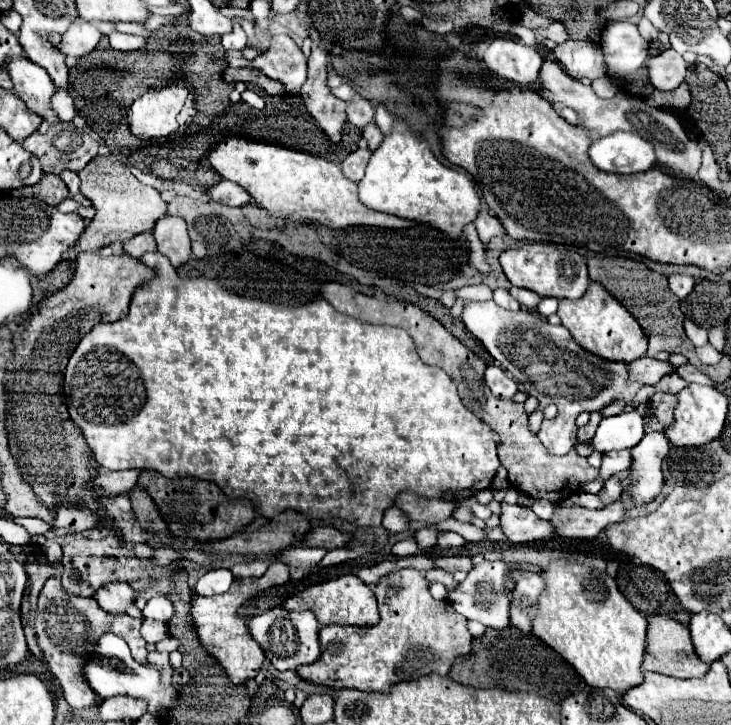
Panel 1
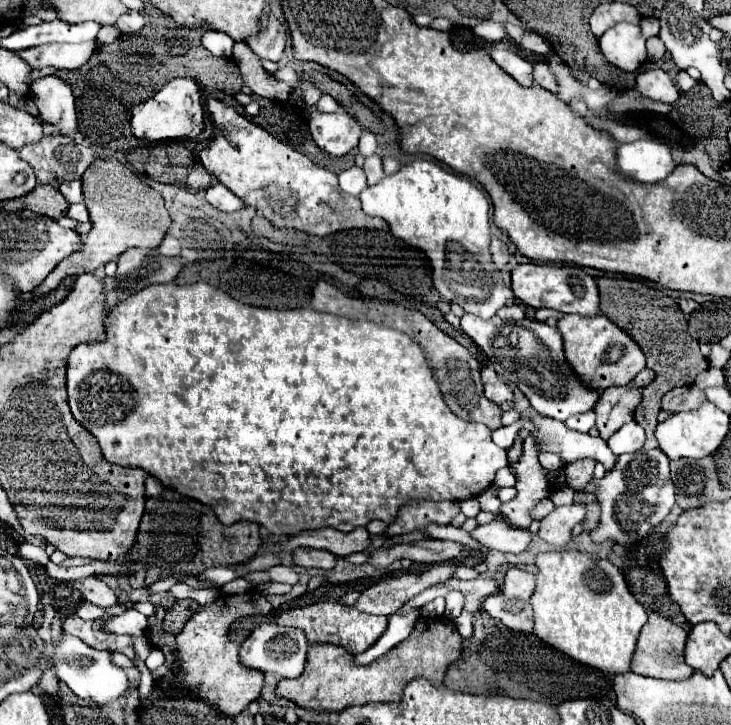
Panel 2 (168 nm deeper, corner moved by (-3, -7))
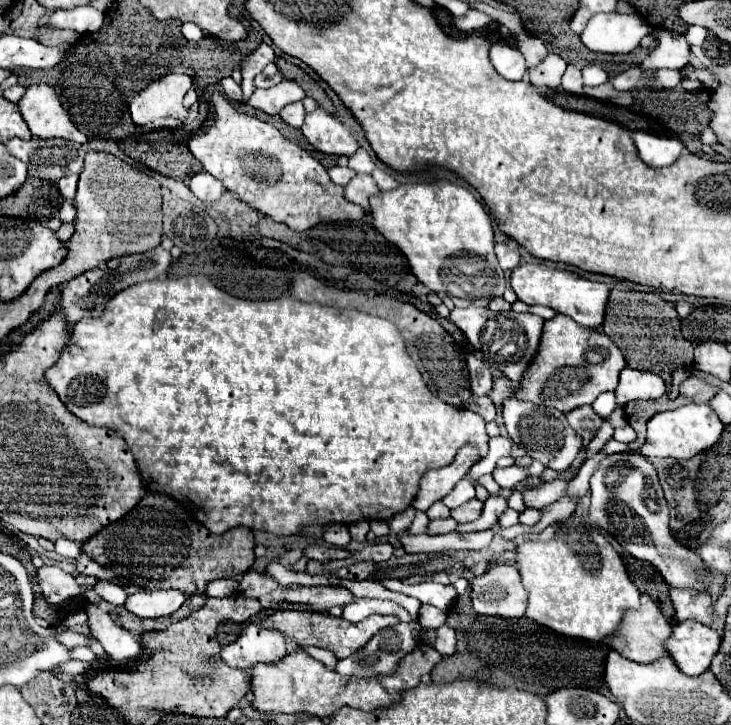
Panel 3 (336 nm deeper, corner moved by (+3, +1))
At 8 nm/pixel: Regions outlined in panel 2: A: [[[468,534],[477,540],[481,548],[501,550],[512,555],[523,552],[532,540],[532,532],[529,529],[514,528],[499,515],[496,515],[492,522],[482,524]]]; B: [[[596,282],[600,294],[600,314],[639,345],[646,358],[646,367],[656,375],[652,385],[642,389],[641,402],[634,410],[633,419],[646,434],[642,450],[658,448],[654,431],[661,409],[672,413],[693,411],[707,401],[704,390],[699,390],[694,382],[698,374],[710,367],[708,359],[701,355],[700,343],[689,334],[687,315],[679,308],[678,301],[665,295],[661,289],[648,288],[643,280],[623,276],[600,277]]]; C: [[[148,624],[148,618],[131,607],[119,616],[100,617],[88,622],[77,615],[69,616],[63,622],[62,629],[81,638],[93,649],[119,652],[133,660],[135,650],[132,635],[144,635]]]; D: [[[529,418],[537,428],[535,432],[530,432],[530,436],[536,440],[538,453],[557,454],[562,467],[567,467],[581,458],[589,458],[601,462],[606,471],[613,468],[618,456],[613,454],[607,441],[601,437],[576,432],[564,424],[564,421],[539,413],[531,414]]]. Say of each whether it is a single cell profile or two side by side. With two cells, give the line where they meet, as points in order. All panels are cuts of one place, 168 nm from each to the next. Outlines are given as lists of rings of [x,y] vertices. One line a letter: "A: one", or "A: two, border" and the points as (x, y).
A: one
B: two, border (693, 385), (686, 384), (673, 387), (661, 399), (660, 405), (662, 408)
C: two, border (109, 618), (100, 627), (105, 632), (131, 635)
D: one

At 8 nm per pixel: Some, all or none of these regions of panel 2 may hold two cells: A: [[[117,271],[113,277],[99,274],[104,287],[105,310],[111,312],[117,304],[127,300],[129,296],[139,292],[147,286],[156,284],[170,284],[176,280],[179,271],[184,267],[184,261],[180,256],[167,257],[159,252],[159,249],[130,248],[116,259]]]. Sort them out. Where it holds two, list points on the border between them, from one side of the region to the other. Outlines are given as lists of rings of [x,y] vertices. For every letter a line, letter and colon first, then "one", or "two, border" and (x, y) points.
A: one

